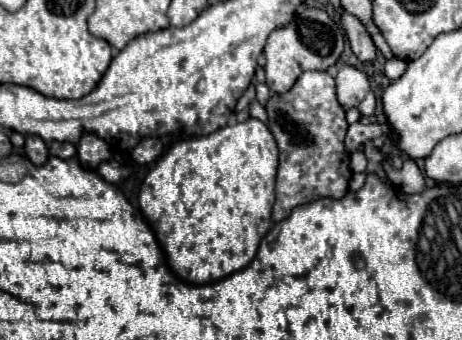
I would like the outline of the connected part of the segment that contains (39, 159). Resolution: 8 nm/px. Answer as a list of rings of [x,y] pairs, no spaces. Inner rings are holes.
[[[28,135],[24,151],[34,165],[44,165],[48,161],[48,147],[38,135]]]

